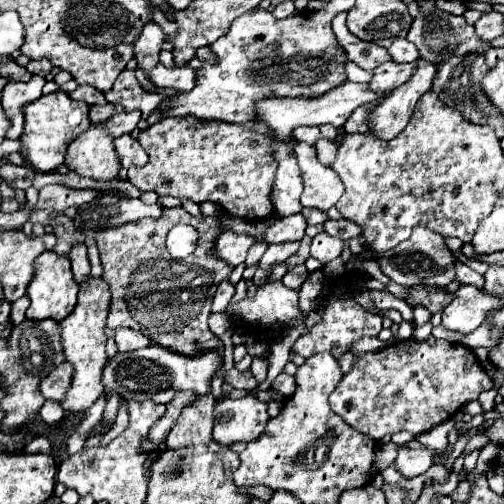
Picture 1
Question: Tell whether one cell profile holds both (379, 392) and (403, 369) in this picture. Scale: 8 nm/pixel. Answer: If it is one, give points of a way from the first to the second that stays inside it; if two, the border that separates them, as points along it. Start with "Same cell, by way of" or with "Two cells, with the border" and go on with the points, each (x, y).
Same cell, by way of (384, 393)

